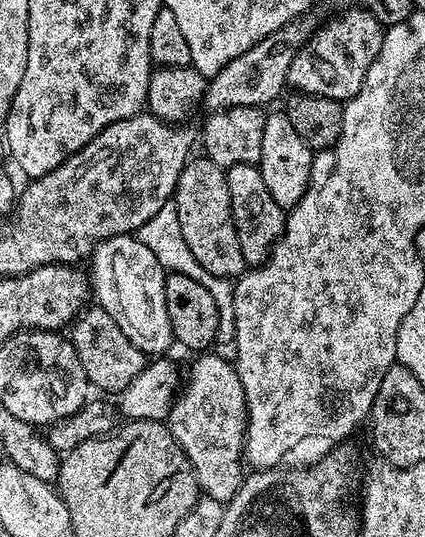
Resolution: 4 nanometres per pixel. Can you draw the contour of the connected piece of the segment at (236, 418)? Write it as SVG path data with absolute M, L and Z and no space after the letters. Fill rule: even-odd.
M206 351L190 365L184 384L170 406L168 428L190 461L203 494L223 503L231 501L244 480L246 400L238 371L229 360Z

